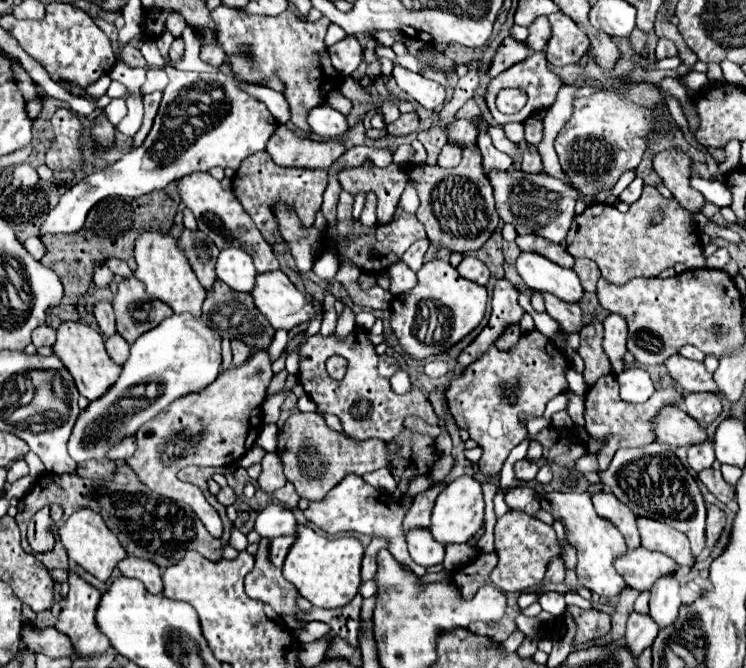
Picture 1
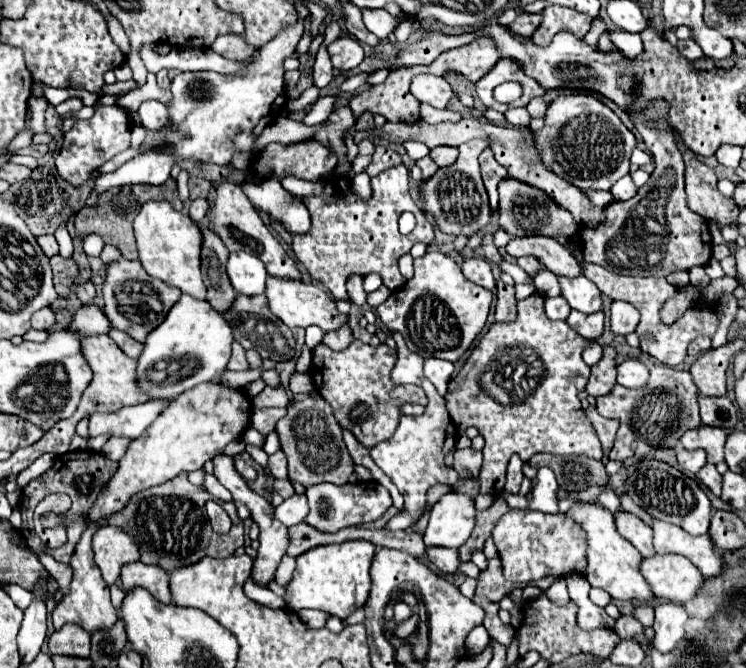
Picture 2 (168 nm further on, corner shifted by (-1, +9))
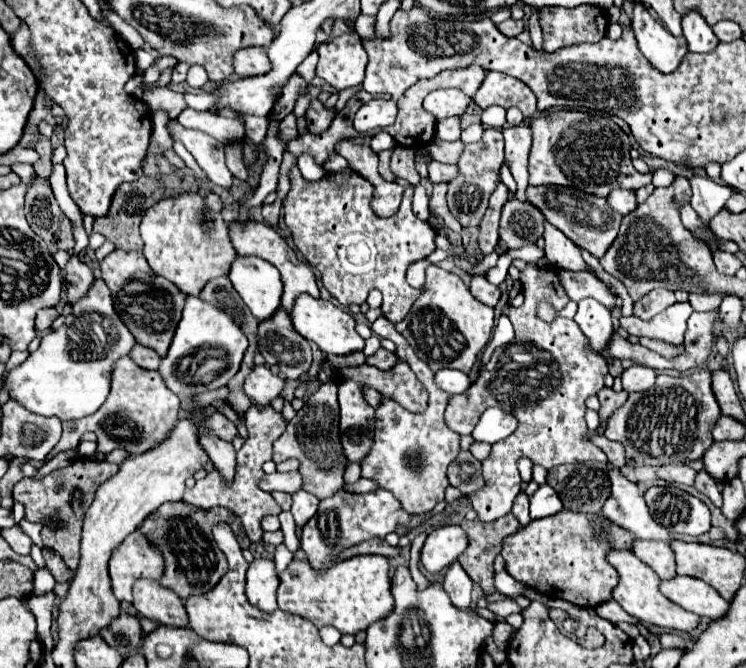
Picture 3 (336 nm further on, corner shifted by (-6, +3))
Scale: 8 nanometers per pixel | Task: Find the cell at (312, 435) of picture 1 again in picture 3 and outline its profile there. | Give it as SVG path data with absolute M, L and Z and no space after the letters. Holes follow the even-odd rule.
M336 382L320 384L318 390L308 398L304 408L296 412L294 420L288 422L284 434L274 442L272 460L276 464L280 464L288 458L300 460L300 474L304 480L302 488L320 500L332 496L334 492L338 492L344 486L342 474L344 474L344 468L348 464L348 460L344 458L342 446L340 446L340 438L338 438L340 416L338 416L336 392L338 392Z

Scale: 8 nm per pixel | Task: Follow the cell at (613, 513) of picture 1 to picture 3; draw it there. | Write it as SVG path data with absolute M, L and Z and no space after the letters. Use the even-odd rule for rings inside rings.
M636 540L634 554L646 562L662 580L672 580L676 576L674 552L664 542L650 542L650 540Z

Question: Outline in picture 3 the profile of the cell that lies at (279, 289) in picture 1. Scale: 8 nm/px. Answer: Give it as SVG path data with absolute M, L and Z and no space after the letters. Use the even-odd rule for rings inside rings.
M300 296L290 312L294 328L306 338L318 344L318 348L324 354L336 354L336 356L346 356L352 352L362 352L364 350L364 338L358 336L356 332L356 322L350 312L346 312L342 306L322 300L322 298L312 298L312 296Z

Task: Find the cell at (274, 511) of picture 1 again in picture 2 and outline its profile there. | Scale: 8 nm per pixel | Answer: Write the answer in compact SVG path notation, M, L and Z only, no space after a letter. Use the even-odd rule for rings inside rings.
M293 494L291 498L285 498L275 508L275 518L285 526L295 526L305 520L307 512L309 512L309 506L307 506L305 494Z

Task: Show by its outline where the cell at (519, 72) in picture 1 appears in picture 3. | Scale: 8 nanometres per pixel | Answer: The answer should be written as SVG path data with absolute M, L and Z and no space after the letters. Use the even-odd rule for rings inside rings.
M488 72L482 86L474 94L474 102L484 110L492 104L498 104L502 108L516 106L526 118L532 118L536 114L536 100L534 92L522 84L522 80L514 80L512 76L506 76L502 72Z

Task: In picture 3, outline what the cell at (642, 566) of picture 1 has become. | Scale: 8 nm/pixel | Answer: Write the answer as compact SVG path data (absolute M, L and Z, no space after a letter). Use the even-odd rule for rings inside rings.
M676 576L674 580L664 580L660 590L666 598L682 606L684 610L710 620L726 616L726 608L730 608L730 604L710 584L698 578Z

